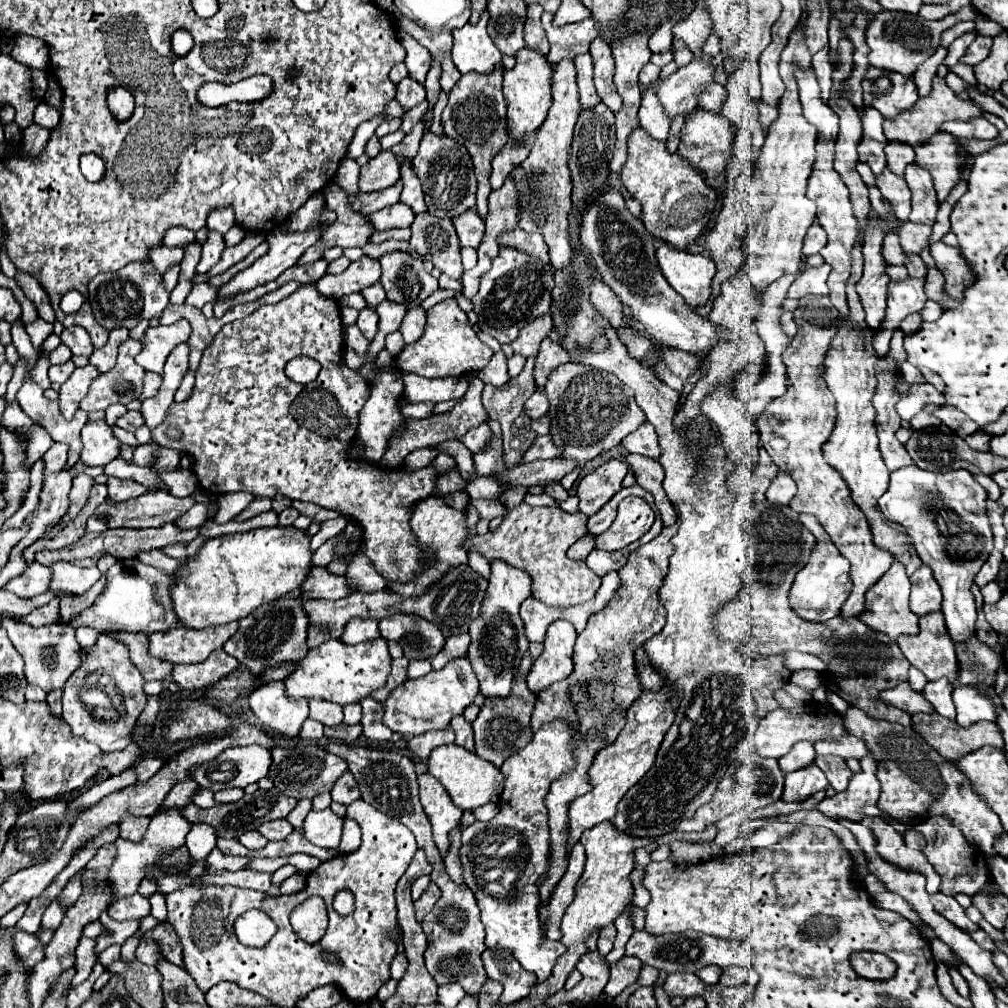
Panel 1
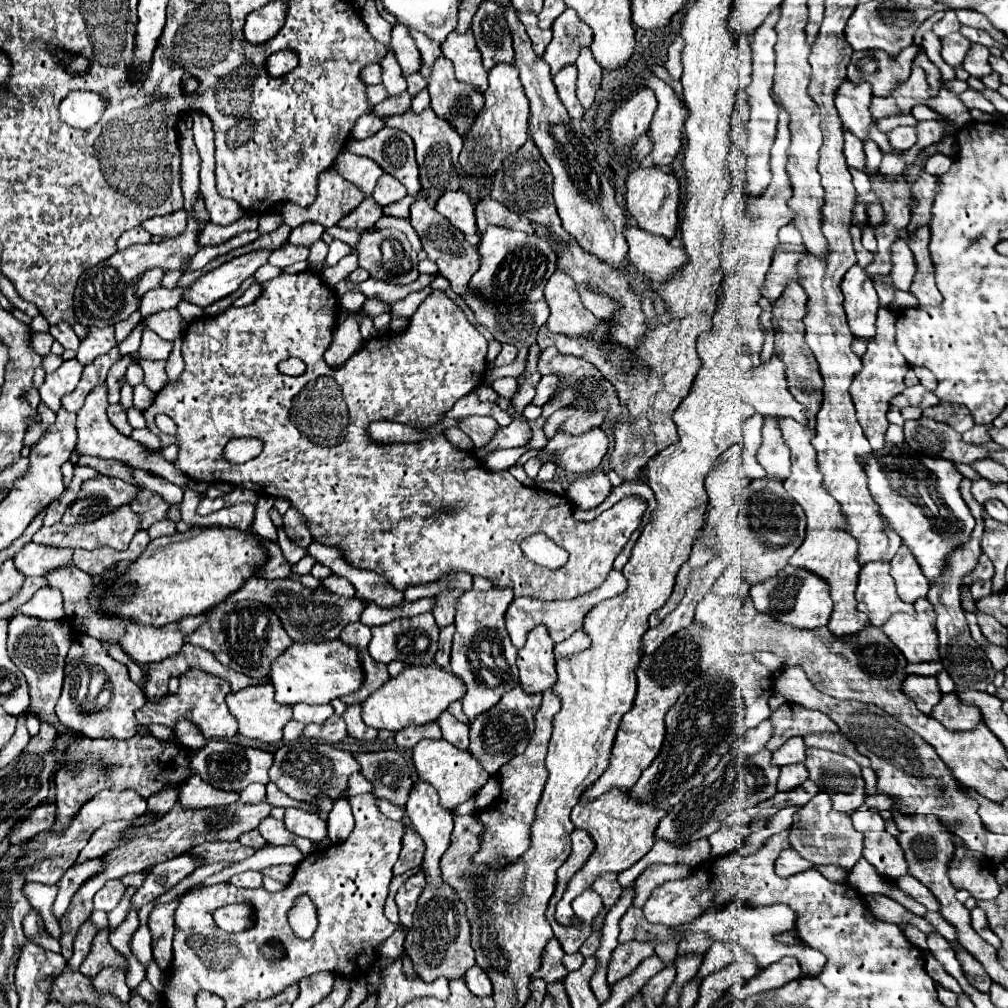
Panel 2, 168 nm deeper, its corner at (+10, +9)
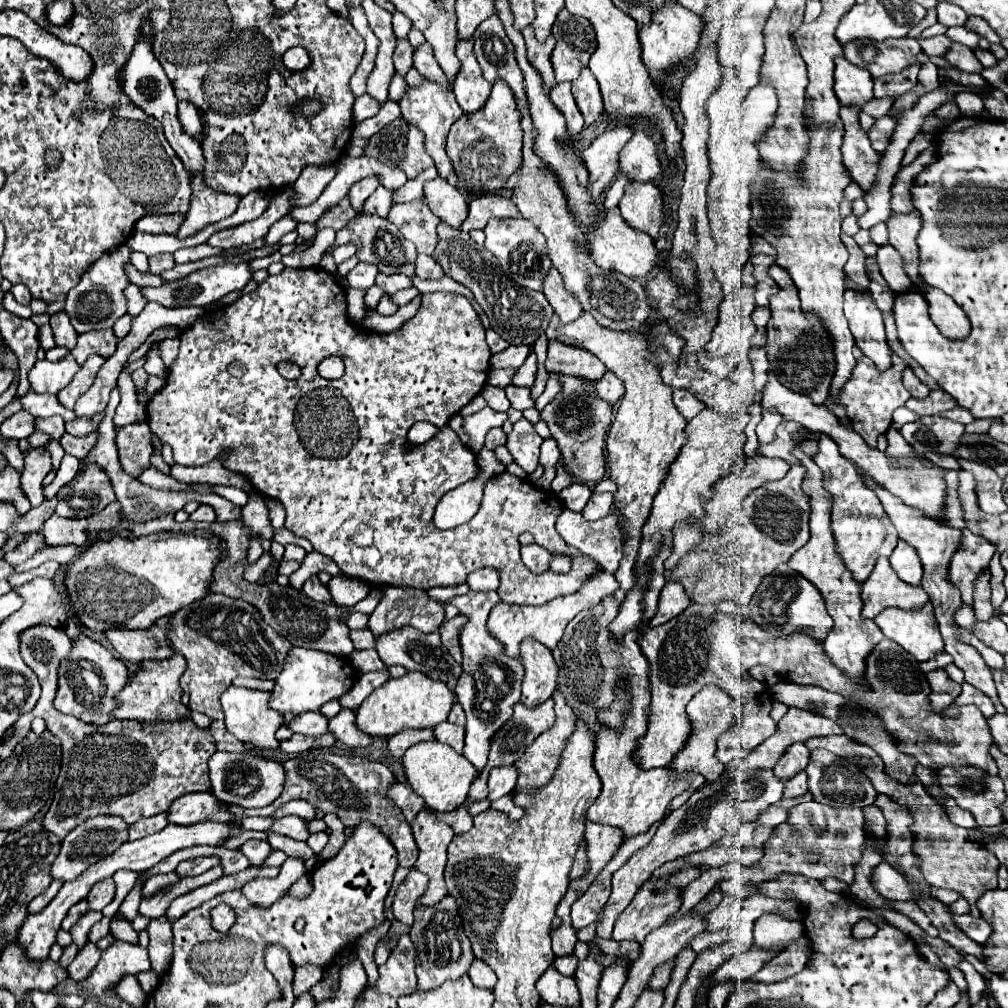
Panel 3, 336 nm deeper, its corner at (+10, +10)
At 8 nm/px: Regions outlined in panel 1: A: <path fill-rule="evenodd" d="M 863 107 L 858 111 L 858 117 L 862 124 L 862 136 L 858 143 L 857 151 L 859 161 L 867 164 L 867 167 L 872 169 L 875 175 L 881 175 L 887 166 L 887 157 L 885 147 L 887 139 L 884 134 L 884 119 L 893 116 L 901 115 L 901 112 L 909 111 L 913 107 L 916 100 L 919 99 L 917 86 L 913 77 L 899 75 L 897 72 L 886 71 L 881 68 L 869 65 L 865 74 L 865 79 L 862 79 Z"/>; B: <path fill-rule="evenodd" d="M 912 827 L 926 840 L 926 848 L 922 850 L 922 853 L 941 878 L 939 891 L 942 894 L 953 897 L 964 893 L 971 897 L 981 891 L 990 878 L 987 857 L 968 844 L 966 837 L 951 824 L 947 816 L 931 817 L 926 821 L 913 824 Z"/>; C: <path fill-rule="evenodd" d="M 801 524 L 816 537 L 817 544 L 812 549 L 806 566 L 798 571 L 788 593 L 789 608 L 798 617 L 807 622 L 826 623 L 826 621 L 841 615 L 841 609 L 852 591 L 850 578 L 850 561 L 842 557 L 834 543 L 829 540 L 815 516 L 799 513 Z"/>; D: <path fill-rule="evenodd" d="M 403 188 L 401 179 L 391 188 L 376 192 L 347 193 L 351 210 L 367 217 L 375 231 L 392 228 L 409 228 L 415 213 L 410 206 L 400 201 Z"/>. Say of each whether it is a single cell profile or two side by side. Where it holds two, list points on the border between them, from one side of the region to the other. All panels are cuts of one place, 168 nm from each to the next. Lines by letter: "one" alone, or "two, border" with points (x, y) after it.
A: two, border (863, 105), (873, 107), (884, 118)
B: one
C: one
D: two, border (399, 201), (377, 209), (367, 217)

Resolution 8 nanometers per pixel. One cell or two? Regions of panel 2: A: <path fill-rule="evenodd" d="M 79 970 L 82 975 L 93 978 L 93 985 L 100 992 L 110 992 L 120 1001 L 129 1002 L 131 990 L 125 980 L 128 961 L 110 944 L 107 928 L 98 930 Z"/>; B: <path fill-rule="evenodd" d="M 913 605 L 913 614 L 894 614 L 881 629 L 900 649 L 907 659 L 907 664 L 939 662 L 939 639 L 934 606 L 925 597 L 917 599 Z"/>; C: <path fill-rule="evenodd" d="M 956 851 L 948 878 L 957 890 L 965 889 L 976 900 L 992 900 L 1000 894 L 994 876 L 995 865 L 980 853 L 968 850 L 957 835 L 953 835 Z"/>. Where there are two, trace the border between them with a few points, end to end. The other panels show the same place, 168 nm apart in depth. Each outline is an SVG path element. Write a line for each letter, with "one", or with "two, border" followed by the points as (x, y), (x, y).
A: two, border (125, 975), (118, 967), (105, 966), (92, 977)
B: one
C: one

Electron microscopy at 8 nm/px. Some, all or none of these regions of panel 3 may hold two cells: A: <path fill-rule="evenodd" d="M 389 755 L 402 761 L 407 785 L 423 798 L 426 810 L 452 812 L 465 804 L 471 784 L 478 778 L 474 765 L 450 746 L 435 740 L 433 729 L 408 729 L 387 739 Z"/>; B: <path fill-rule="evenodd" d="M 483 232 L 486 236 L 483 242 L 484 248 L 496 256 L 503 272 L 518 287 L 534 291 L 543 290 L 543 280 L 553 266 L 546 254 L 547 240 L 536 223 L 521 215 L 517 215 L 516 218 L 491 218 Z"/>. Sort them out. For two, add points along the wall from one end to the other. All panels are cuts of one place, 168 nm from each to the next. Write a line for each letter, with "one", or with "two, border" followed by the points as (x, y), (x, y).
A: two, border (434, 740), (415, 743), (401, 756), (401, 759)
B: one

